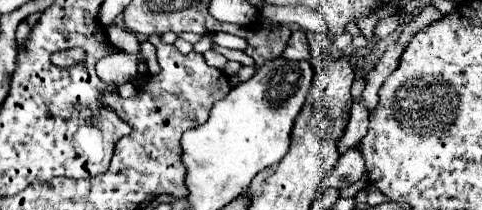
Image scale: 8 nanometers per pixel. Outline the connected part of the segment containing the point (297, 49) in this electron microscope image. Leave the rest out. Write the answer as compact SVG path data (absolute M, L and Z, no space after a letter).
M293 31L285 51L283 51L285 59L311 59L309 55L309 41L305 31Z

